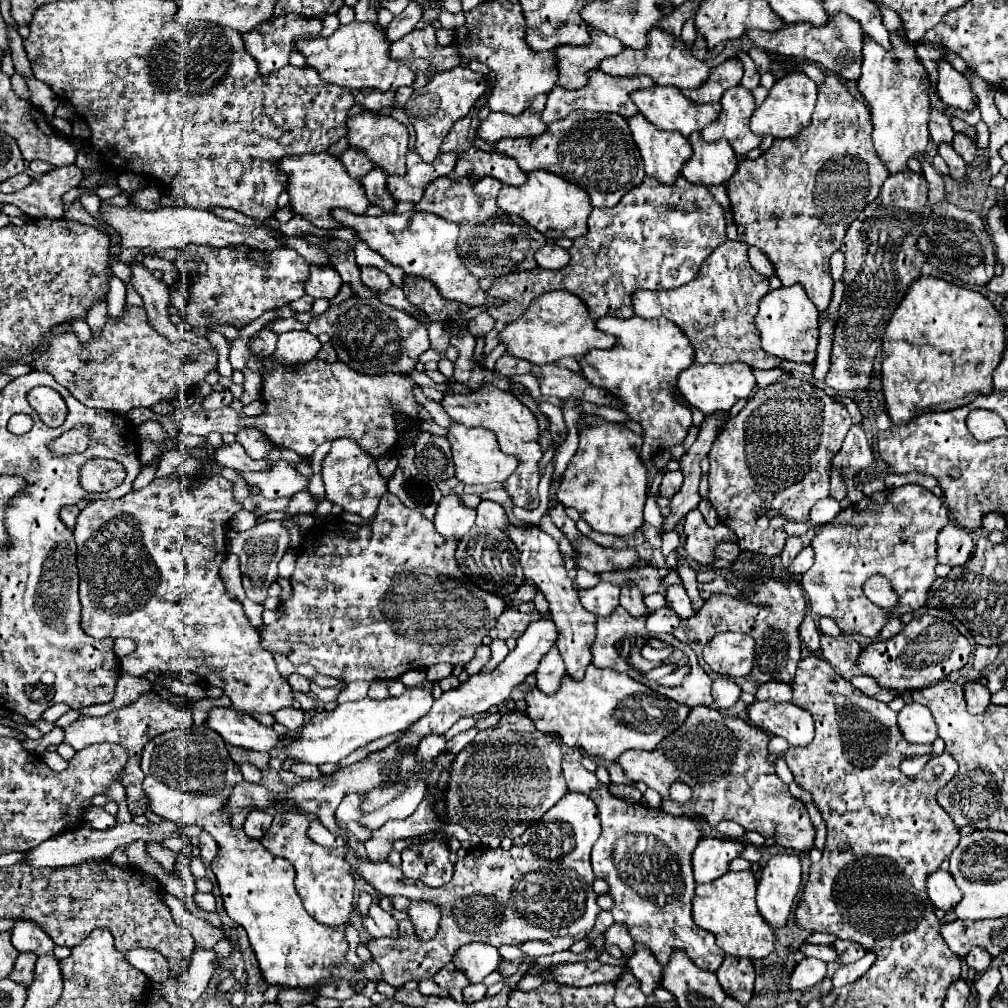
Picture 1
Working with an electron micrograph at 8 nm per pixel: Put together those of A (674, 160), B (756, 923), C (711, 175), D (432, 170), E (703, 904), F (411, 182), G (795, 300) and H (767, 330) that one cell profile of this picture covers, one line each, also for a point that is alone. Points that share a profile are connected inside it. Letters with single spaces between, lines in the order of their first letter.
A
B E
C
D F
G H

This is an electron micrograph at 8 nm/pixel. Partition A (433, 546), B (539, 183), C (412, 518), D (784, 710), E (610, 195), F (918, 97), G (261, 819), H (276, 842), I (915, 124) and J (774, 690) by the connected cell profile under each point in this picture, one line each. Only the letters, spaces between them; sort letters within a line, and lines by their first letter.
A C
B
D
E
F I
G
H
J

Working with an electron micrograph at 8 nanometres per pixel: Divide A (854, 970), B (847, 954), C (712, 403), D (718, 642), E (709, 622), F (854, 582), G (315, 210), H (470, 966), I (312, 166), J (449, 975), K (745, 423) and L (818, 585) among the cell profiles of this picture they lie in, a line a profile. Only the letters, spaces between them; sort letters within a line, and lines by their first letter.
A
B
C
D
E
F L
G I
H
J
K

